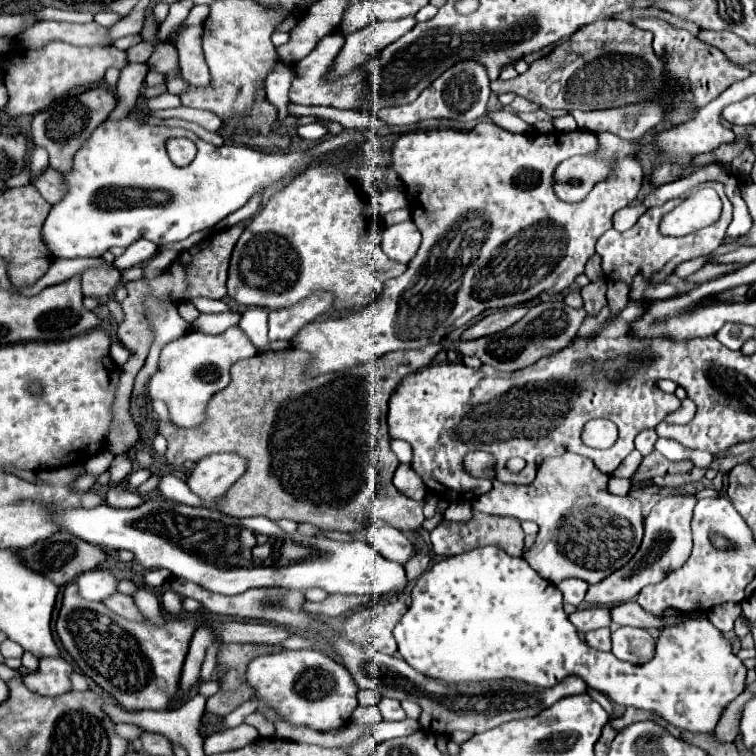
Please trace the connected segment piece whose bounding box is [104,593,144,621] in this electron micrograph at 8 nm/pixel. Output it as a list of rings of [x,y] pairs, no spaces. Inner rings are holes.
[[[116,593],[116,597],[104,601],[108,605],[108,609],[112,609],[116,615],[120,617],[126,617],[128,621],[144,621],[144,615],[140,613],[140,609],[136,607],[134,599],[128,597],[128,595],[122,595],[122,593]]]

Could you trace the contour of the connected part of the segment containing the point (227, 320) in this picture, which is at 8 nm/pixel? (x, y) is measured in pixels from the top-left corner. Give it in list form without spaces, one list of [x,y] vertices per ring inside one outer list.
[[[226,311],[226,313],[212,313],[212,315],[200,315],[192,325],[196,331],[204,331],[204,333],[222,333],[224,329],[238,325],[240,321],[240,313],[234,311]]]

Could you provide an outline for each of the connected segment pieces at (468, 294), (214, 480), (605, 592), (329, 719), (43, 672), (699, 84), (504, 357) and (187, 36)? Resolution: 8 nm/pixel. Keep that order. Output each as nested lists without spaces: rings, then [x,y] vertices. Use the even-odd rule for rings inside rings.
[[[482,121],[470,131],[420,129],[398,137],[392,149],[392,169],[406,185],[410,197],[408,207],[414,209],[412,219],[422,233],[422,245],[408,263],[408,269],[400,277],[384,283],[374,303],[351,312],[348,317],[312,321],[300,329],[292,347],[312,355],[312,365],[306,375],[318,377],[322,373],[336,373],[360,363],[372,363],[388,351],[420,349],[430,343],[440,343],[440,339],[466,327],[488,309],[512,307],[544,291],[560,293],[572,285],[572,281],[584,273],[588,259],[596,253],[596,241],[612,227],[612,215],[636,199],[646,175],[640,157],[618,157],[612,161],[610,175],[598,181],[584,201],[562,203],[552,191],[552,169],[556,169],[560,161],[574,155],[588,155],[596,149],[598,137],[590,131],[514,135],[490,121]]]
[[[214,453],[198,461],[188,485],[204,499],[220,497],[246,473],[248,461],[238,453]]]
[[[676,493],[660,499],[644,521],[644,541],[640,545],[640,551],[632,557],[632,561],[624,569],[612,573],[610,577],[606,577],[596,585],[590,585],[584,601],[590,605],[614,605],[614,603],[634,599],[642,587],[662,581],[662,577],[666,577],[672,569],[684,565],[688,553],[692,551],[690,521],[696,503],[698,499],[692,493]]]
[[[282,649],[280,653],[260,655],[248,663],[246,677],[248,677],[248,683],[254,687],[256,695],[238,710],[232,711],[228,717],[224,717],[222,729],[241,725],[244,718],[254,712],[256,705],[268,703],[286,721],[292,721],[296,725],[304,725],[316,731],[330,731],[348,723],[352,711],[358,705],[356,701],[358,685],[354,683],[348,669],[344,669],[344,665],[332,661],[330,657],[326,657],[324,653],[316,649],[300,649],[300,651]]]
[[[42,657],[40,667],[34,673],[22,677],[22,683],[38,695],[62,695],[70,691],[70,673],[72,665],[62,657]]]
[[[638,19],[634,25],[642,29],[650,29],[654,33],[654,49],[656,53],[666,53],[668,55],[668,77],[672,81],[686,81],[688,87],[694,93],[694,105],[696,107],[704,107],[710,101],[714,101],[722,91],[726,91],[732,83],[746,79],[750,75],[750,69],[738,67],[736,63],[728,61],[728,57],[718,51],[712,49],[708,45],[704,45],[698,37],[694,37],[692,33],[684,31],[684,29],[676,29],[672,25],[668,25],[666,21],[660,19]]]
[[[542,301],[530,307],[526,317],[520,319],[516,325],[508,327],[506,331],[460,343],[460,353],[476,355],[482,363],[492,365],[498,371],[524,369],[532,365],[532,361],[538,361],[548,353],[556,353],[556,349],[564,349],[574,339],[574,333],[580,329],[584,317],[586,317],[584,309],[568,307],[564,301]]]
[[[186,27],[176,35],[174,45],[176,45],[178,57],[180,57],[182,79],[194,87],[208,87],[210,71],[204,61],[200,37],[202,37],[202,27]]]

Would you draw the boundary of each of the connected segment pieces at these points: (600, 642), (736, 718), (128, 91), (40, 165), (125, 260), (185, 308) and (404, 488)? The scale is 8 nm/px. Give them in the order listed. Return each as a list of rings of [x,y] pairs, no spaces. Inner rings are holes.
[[[604,627],[604,629],[596,629],[596,631],[592,631],[592,633],[586,633],[586,635],[584,635],[584,641],[586,641],[592,649],[610,651],[610,629]]]
[[[748,689],[740,697],[736,697],[736,701],[732,701],[732,705],[728,705],[728,709],[724,711],[720,725],[714,731],[714,739],[718,743],[734,743],[738,739],[738,735],[740,735],[740,715],[742,715],[746,701],[748,701]]]
[[[130,63],[126,69],[122,69],[120,81],[116,87],[118,107],[110,113],[112,121],[120,121],[132,113],[132,109],[136,107],[136,99],[140,95],[140,87],[142,87],[148,71],[150,71],[150,67],[146,63]]]
[[[34,147],[32,151],[30,151],[30,169],[32,169],[32,181],[36,181],[40,175],[42,175],[42,171],[46,171],[48,169],[48,153],[44,151],[44,149],[40,149],[40,147]]]
[[[140,239],[140,241],[132,243],[132,245],[124,251],[124,255],[116,257],[112,265],[114,265],[118,271],[124,271],[124,269],[128,269],[128,267],[134,267],[134,265],[138,265],[138,263],[154,257],[156,251],[158,251],[158,245],[156,245],[156,243],[152,243],[152,241],[148,241],[148,239]]]
[[[188,301],[179,304],[178,312],[180,316],[190,324],[200,315],[194,305]]]
[[[400,465],[394,473],[394,485],[396,489],[400,489],[400,493],[404,493],[406,497],[412,497],[412,499],[418,499],[422,501],[424,495],[426,495],[426,489],[424,489],[424,483],[420,481],[420,477],[416,475],[416,471],[410,467],[410,465]]]

